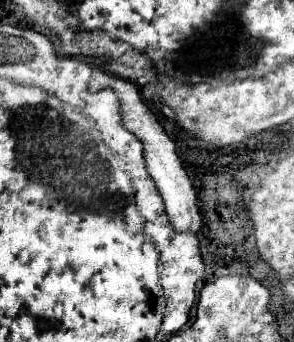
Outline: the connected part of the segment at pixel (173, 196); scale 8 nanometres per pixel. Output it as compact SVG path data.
M93 68L91 90L101 90L101 88L111 88L119 96L121 112L123 112L123 126L127 130L131 130L135 136L139 136L139 140L143 142L147 170L151 172L151 178L153 178L157 190L161 192L165 206L169 206L167 212L169 212L171 224L177 230L193 230L193 232L197 232L201 228L201 214L199 214L199 208L197 208L197 196L195 196L193 186L191 186L191 182L187 178L187 172L183 170L183 164L181 164L181 160L177 156L175 142L165 134L165 130L159 124L157 116L141 100L139 90L137 90L137 86L133 82L117 78L117 76L111 76L111 74L105 74L101 68Z

